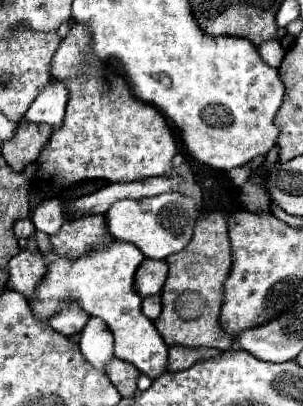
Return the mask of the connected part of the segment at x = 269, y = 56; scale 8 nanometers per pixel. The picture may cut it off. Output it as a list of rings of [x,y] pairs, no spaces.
[[[269,40],[269,42],[263,42],[263,44],[259,44],[259,56],[269,64],[269,66],[273,66],[273,68],[277,68],[279,64],[281,64],[281,60],[283,60],[283,56],[285,56],[285,50],[281,48],[281,44],[279,44],[279,40]]]

